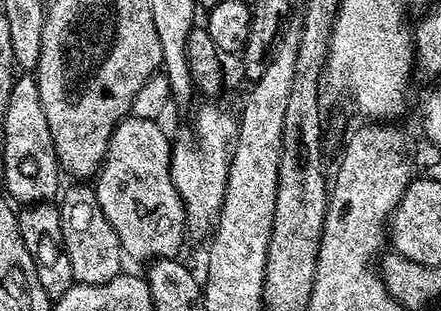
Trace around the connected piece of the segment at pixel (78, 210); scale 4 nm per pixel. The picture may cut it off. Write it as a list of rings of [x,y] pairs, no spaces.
[[[70,184],[61,191],[60,209],[62,211],[62,235],[64,248],[68,252],[68,260],[72,264],[72,276],[75,283],[108,284],[118,274],[123,273],[124,255],[120,236],[116,236],[116,228],[108,224],[108,216],[104,216],[104,208],[100,208],[100,200],[96,196],[94,186],[90,184]]]

